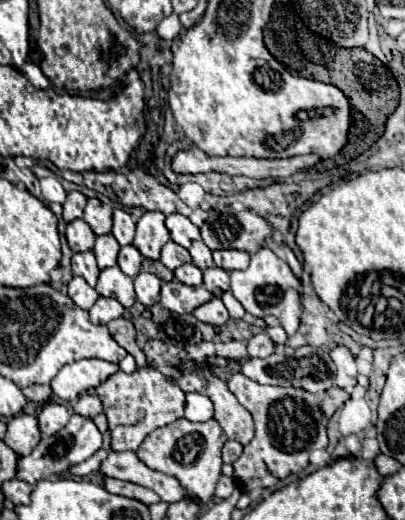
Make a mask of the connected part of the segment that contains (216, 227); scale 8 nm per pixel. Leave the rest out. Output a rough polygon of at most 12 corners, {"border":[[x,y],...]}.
{"border":[[210,210],[200,228],[210,250],[270,248],[294,274],[302,266],[252,210]]}

